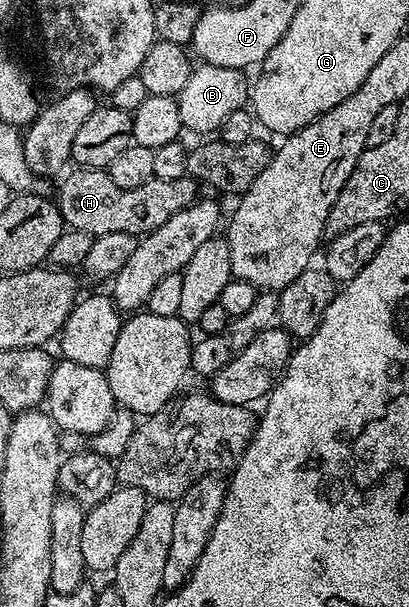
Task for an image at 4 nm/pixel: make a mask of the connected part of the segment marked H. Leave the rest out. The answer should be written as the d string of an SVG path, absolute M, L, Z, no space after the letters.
M76 167L74 171L68 171L59 184L59 213L68 229L76 228L93 238L101 234L122 232L142 238L157 230L157 226L165 226L165 222L169 222L173 214L185 210L197 199L197 184L189 175L183 176L177 182L154 179L145 182L145 186L121 190L121 186L117 186L117 182L113 182L113 178L104 169Z

